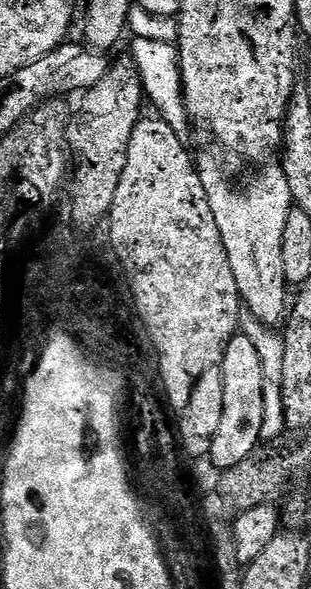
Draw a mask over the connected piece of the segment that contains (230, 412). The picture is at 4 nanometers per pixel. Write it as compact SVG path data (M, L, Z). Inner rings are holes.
M243 334L234 336L224 354L224 415L220 417L220 430L208 457L215 469L240 466L244 458L259 451L261 444L258 443L264 440L261 434L264 423L263 379L260 353L252 346L251 339Z

